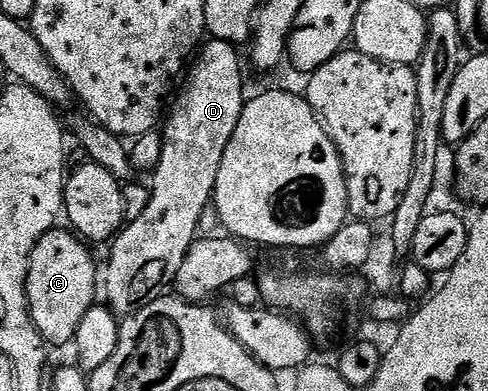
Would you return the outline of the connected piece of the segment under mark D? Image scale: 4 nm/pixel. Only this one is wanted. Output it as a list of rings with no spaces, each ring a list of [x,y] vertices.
[[[210,38],[208,42],[196,52],[168,108],[161,136],[163,157],[159,157],[159,165],[151,172],[153,183],[151,182],[147,209],[143,209],[139,217],[128,220],[121,228],[119,234],[112,240],[113,248],[109,251],[109,264],[103,267],[103,295],[109,298],[108,306],[117,317],[132,315],[134,311],[144,307],[162,290],[161,282],[168,275],[170,278],[171,272],[175,273],[179,265],[183,265],[187,249],[191,249],[191,245],[198,238],[197,222],[204,217],[205,206],[210,206],[215,181],[219,177],[219,165],[223,165],[223,153],[235,133],[235,125],[239,125],[239,117],[247,102],[245,83],[241,80],[238,48],[222,39]]]

